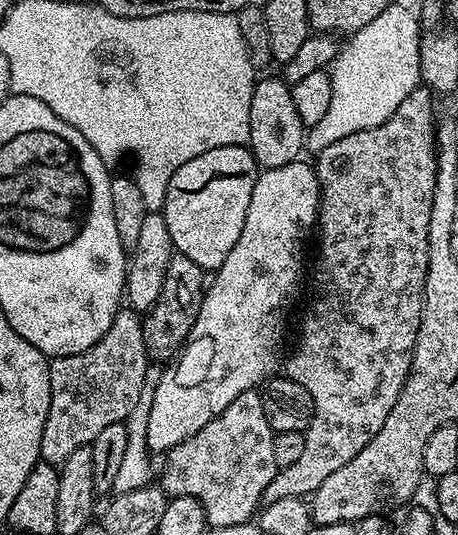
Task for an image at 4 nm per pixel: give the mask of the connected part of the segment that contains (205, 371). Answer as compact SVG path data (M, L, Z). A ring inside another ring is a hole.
M299 159L284 167L259 172L252 187L252 199L248 199L244 231L240 231L236 247L232 247L228 259L224 259L222 266L213 274L214 282L211 285L209 282L205 290L198 321L194 325L197 335L191 336L173 364L162 370L148 417L147 447L151 454L162 455L184 443L184 439L200 431L200 427L212 423L212 419L216 419L216 415L220 415L236 395L258 389L277 370L274 369L277 365L279 368L278 340L286 333L286 308L290 305L290 296L298 289L298 276L302 273L302 240L309 233L311 236L318 224L318 174L313 164L305 165L304 162Z

